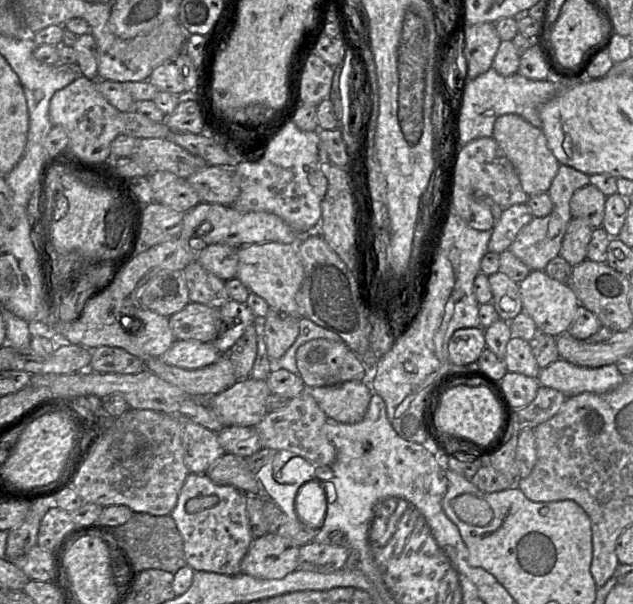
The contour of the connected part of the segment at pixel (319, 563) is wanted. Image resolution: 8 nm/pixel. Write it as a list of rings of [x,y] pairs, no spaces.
[[[309,542],[299,548],[296,570],[330,573],[344,567],[348,557],[348,548],[341,545],[329,545]]]

